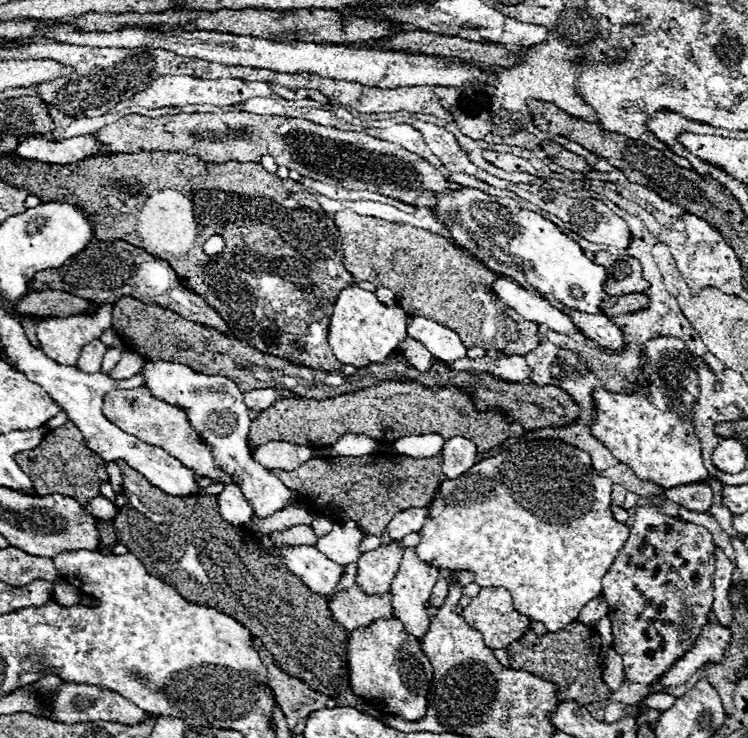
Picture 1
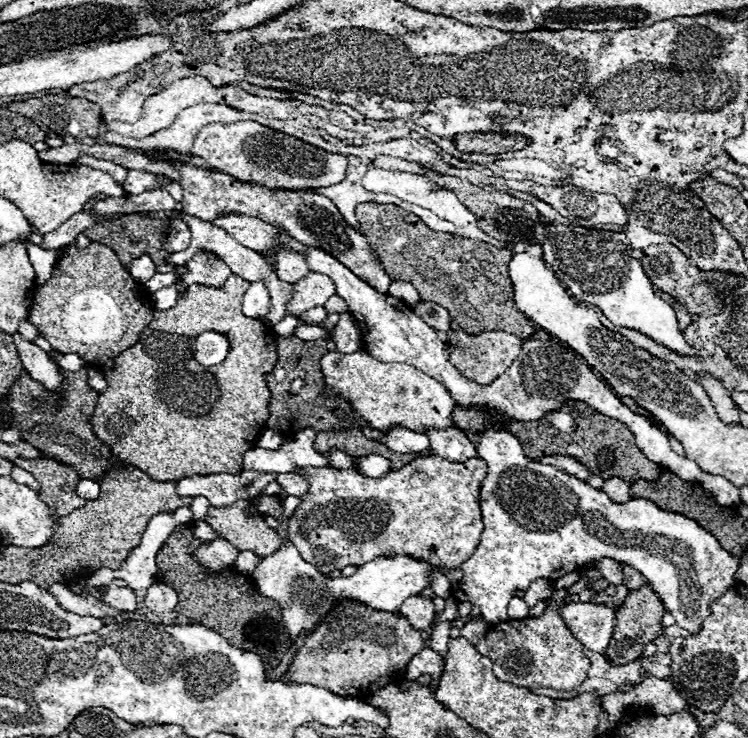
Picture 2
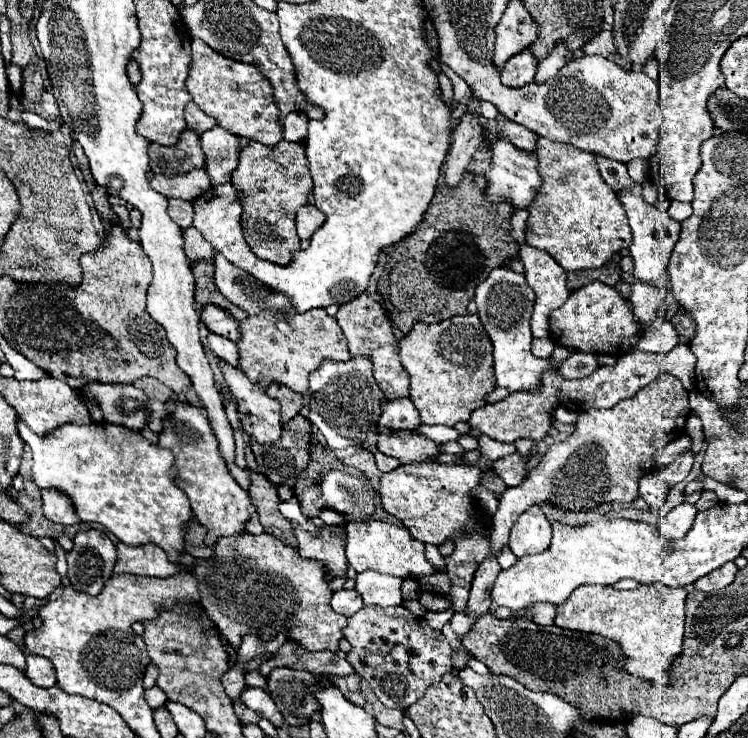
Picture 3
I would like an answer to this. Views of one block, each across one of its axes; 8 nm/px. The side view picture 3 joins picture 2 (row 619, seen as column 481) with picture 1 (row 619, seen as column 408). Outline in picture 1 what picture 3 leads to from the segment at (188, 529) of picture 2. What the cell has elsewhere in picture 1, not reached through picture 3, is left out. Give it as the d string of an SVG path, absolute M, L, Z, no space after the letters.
M124 460L118 466L124 480L126 504L118 508L114 528L118 542L142 560L148 574L174 586L184 600L214 608L244 624L288 676L300 678L310 688L316 688L316 692L336 698L338 706L352 706L382 720L380 710L352 694L346 686L346 678L350 676L346 656L348 634L334 620L320 620L320 616L330 616L324 596L304 586L278 558L262 552L248 528L240 530L224 522L216 496L174 498L152 486Z

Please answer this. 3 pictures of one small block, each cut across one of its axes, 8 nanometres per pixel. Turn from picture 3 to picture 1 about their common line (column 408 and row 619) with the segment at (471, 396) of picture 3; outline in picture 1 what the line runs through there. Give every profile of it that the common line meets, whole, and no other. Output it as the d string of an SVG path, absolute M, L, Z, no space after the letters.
M356 562L348 564L344 568L340 584L336 584L334 594L328 600L332 620L338 622L346 632L350 632L358 628L368 628L378 618L396 618L390 590L380 596L362 592L362 588L356 584L356 572Z

